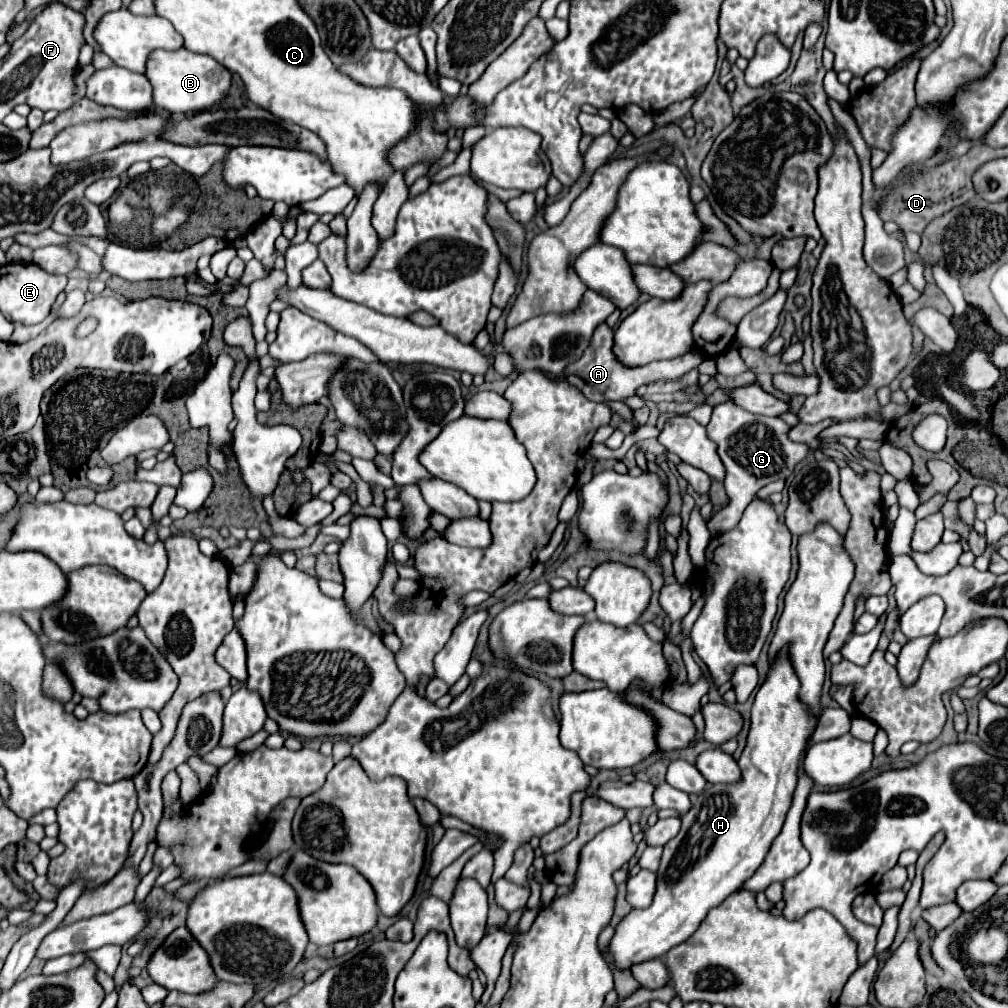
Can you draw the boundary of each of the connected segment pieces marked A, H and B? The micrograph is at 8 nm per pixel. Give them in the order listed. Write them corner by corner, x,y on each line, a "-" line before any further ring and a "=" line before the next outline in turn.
602,323
594,337
592,337
592,343
588,347
588,351
584,351
582,359
578,359
572,367
566,369
564,377
568,383
576,385
590,401
598,401
598,403
606,403
606,401
624,401
626,397
634,395
636,389
640,385
646,385
654,379
676,379
676,377
682,377
684,373
688,373
690,369
696,369
702,359
700,355
696,353
686,353
682,357
674,357
672,361
654,361
654,363
648,363
644,367
628,367
624,363
620,363
612,351
614,347
614,331
=
780,653
778,659
772,663
770,673
768,673
768,679
766,679
766,683
758,689
756,701
754,701
754,705
752,705
752,723
750,723
746,747
744,747
744,751
742,751
742,755
740,755
740,759
738,759
738,767
740,767
740,773
742,773
740,781
738,781
738,783
716,783
716,785
714,785
714,783
706,783
706,787
702,789
702,793
696,795
696,801
692,803
690,811
686,811
686,813
680,817
680,819
682,819
682,827
680,827
678,835
676,835
674,839
670,839
670,841
664,845
664,853
662,853
662,859
660,859
660,867
658,867
658,871
656,871
656,893
654,893
652,905
650,905
648,909
634,909
634,911
630,911
630,913
624,917
624,921
616,927
616,933
614,933
612,941
610,941
610,951
614,953
614,961
616,961
616,965
618,965
620,969
630,969
632,963
642,963
642,961
648,961
648,959
662,957
662,955
666,955
672,947
684,943
684,941
700,927
700,923
706,919
706,915
708,915
710,909
718,907
728,895
732,895
732,893
744,883
744,879
750,879
750,877
754,875
756,867
760,867
760,863
764,861
764,857
766,857
766,853
768,853
768,847
772,845
772,839
776,839
776,835
780,833
780,827
782,827
782,823
784,823
784,815
788,813
788,807
790,807
790,803
792,803
792,801
790,801
790,799
792,799
792,791
796,789
796,767
798,767
798,763
800,763
802,757
804,757
804,743
806,743
806,739
808,739
808,735
812,733
814,727
816,727
816,719
810,717
808,709
806,709
806,707
800,703
800,699
798,699
798,679
796,679
796,673
792,671
792,665
788,663
786,653
=
180,47
176,51
154,49
148,55
144,75
152,85
154,105
164,111
170,111
170,113
188,113
188,111
210,109
216,103
220,103
222,95
226,91
230,91
230,87
232,87
232,75
228,69
224,69
216,59
212,59
208,55
192,53
184,47

